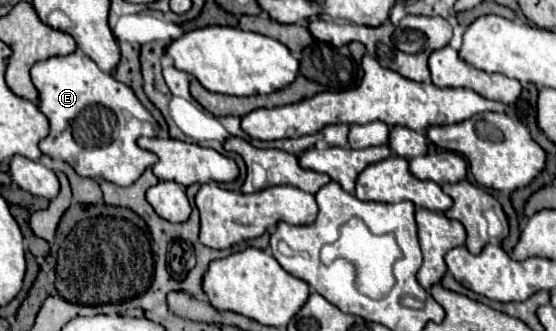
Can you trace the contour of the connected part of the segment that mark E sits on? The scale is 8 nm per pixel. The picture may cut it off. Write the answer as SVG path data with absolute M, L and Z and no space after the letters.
M79 51L65 55L65 57L51 57L45 61L39 61L31 69L31 79L35 87L39 89L39 109L47 115L51 123L49 135L39 143L43 155L51 159L61 159L67 161L79 175L83 177L93 177L93 179L105 179L117 185L131 185L135 183L141 173L157 163L157 155L143 151L137 145L137 139L141 135L159 135L161 127L157 119L141 105L141 101L135 97L133 89L127 87L125 83L117 81L113 75L103 73L93 59L87 55L81 55Z

